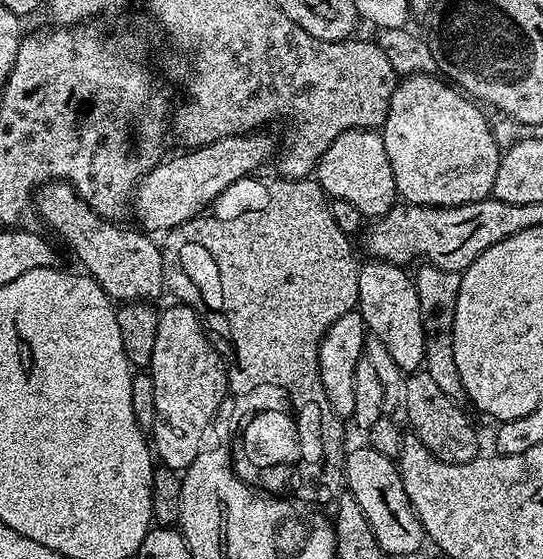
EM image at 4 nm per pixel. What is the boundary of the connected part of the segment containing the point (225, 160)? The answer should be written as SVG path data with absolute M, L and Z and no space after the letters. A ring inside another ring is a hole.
M269 132L237 133L231 137L216 139L216 143L182 151L186 153L179 157L171 156L163 160L162 164L148 171L148 175L144 175L138 182L132 198L132 217L134 213L135 219L143 225L139 226L147 234L158 235L205 214L222 193L232 187L232 183L257 174L257 169L270 156L275 156L274 141L266 133Z

